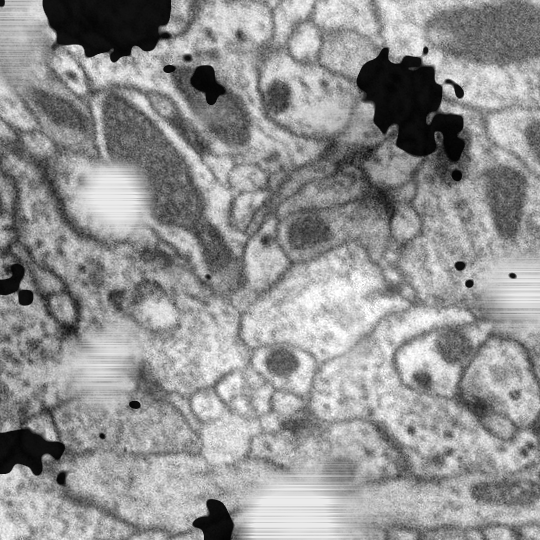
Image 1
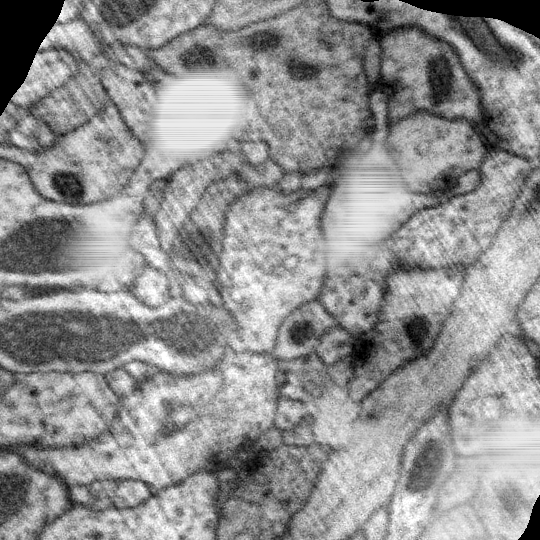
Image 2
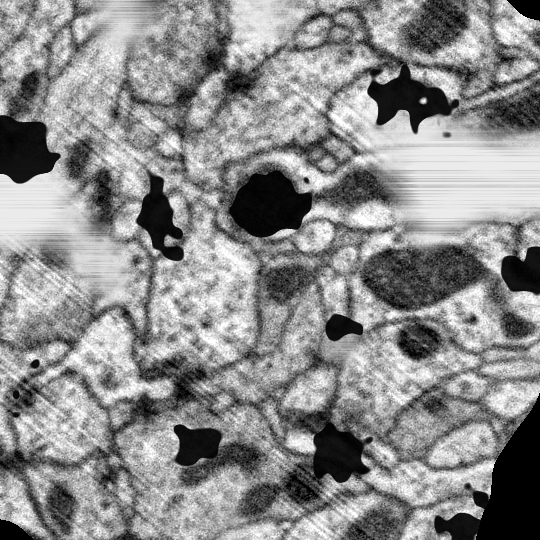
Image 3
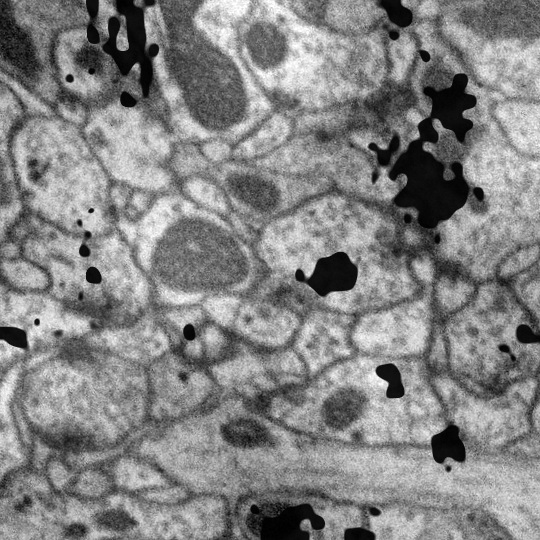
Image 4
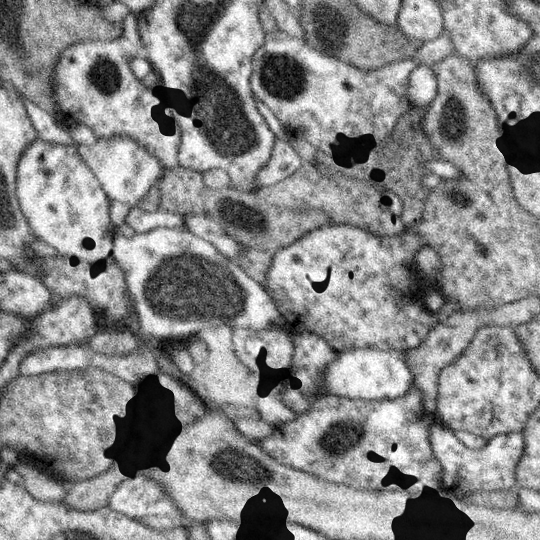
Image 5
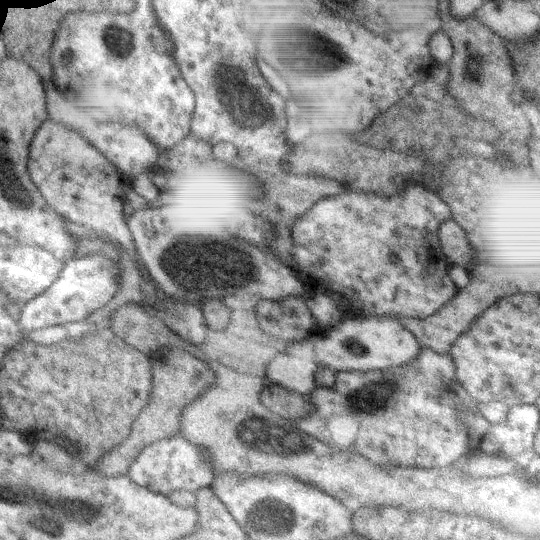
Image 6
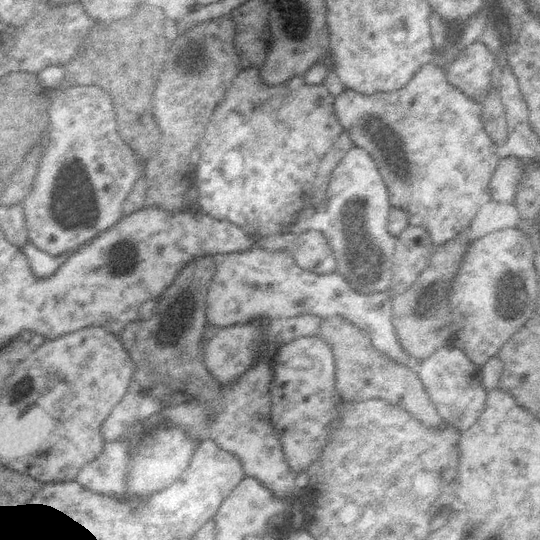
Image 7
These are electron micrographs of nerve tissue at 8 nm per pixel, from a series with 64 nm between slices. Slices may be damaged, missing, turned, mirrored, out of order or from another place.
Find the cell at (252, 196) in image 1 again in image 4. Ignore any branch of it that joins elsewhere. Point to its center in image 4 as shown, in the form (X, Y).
(205, 193)

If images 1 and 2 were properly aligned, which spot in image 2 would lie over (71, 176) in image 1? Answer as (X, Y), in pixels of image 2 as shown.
(29, 407)

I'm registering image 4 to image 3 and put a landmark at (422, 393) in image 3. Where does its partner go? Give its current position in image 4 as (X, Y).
(312, 25)

